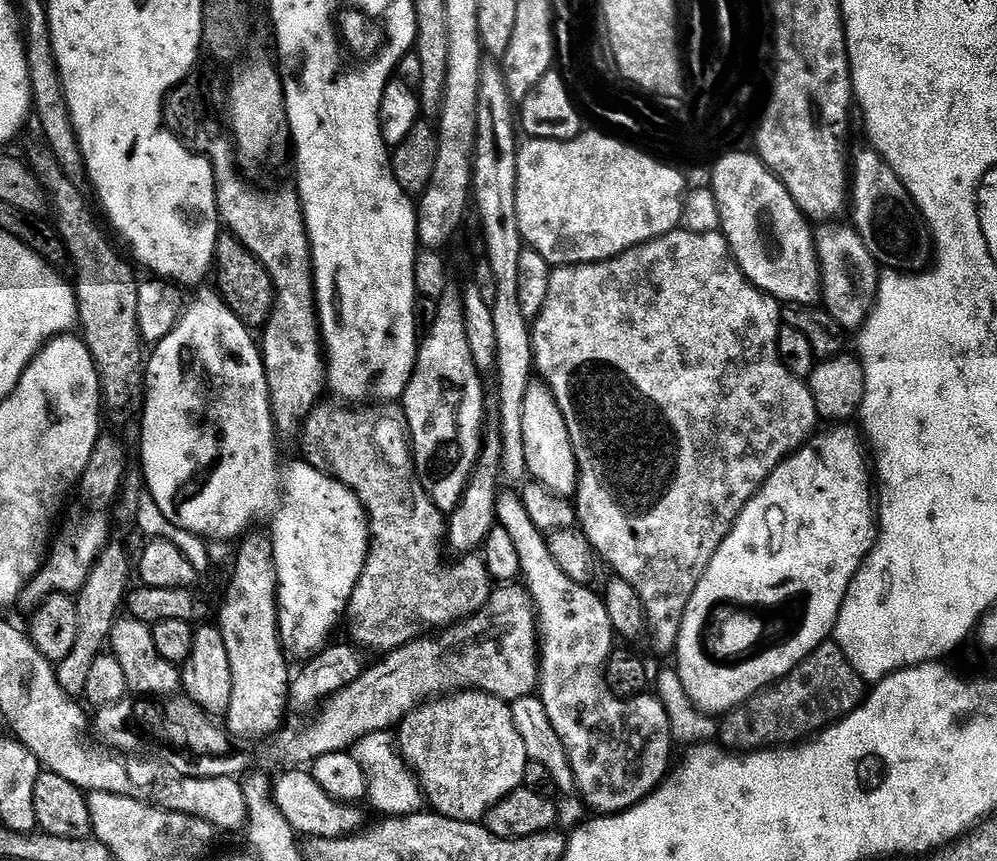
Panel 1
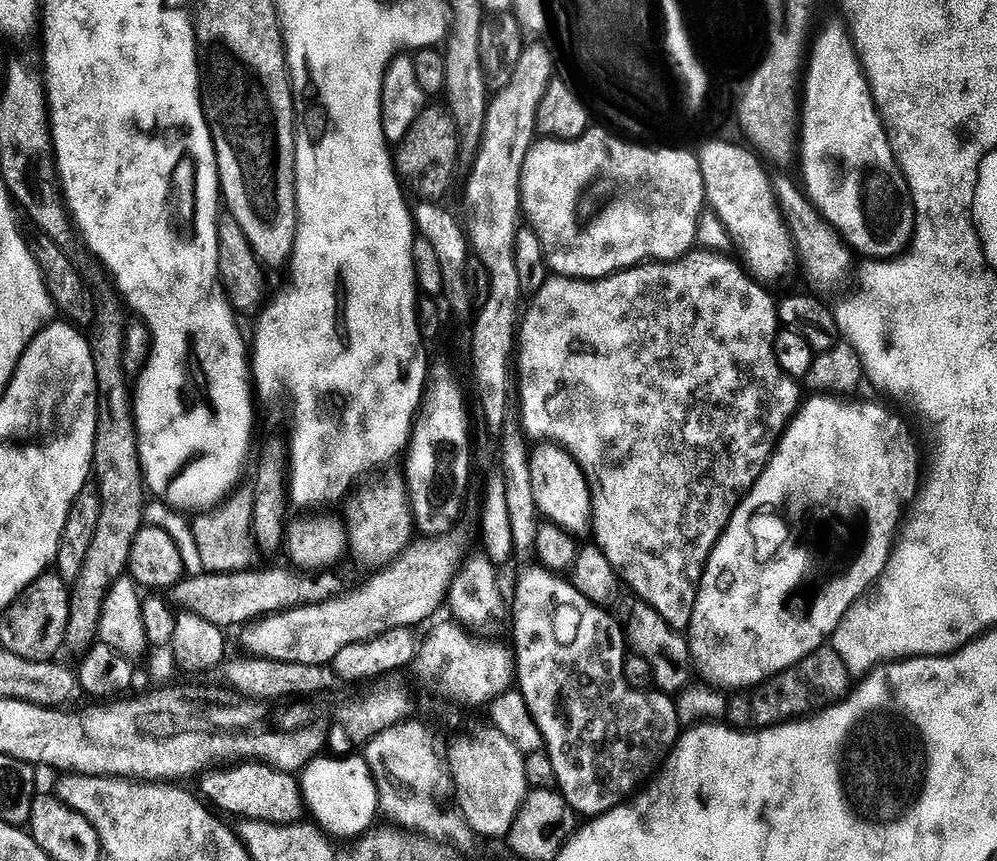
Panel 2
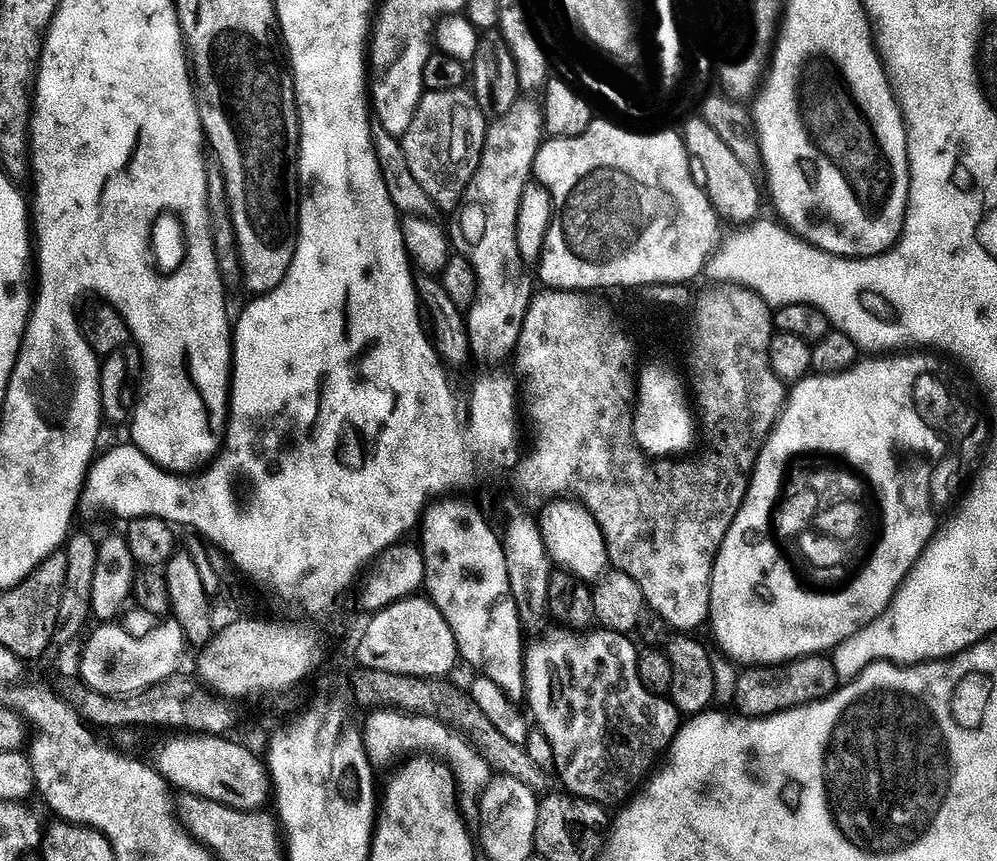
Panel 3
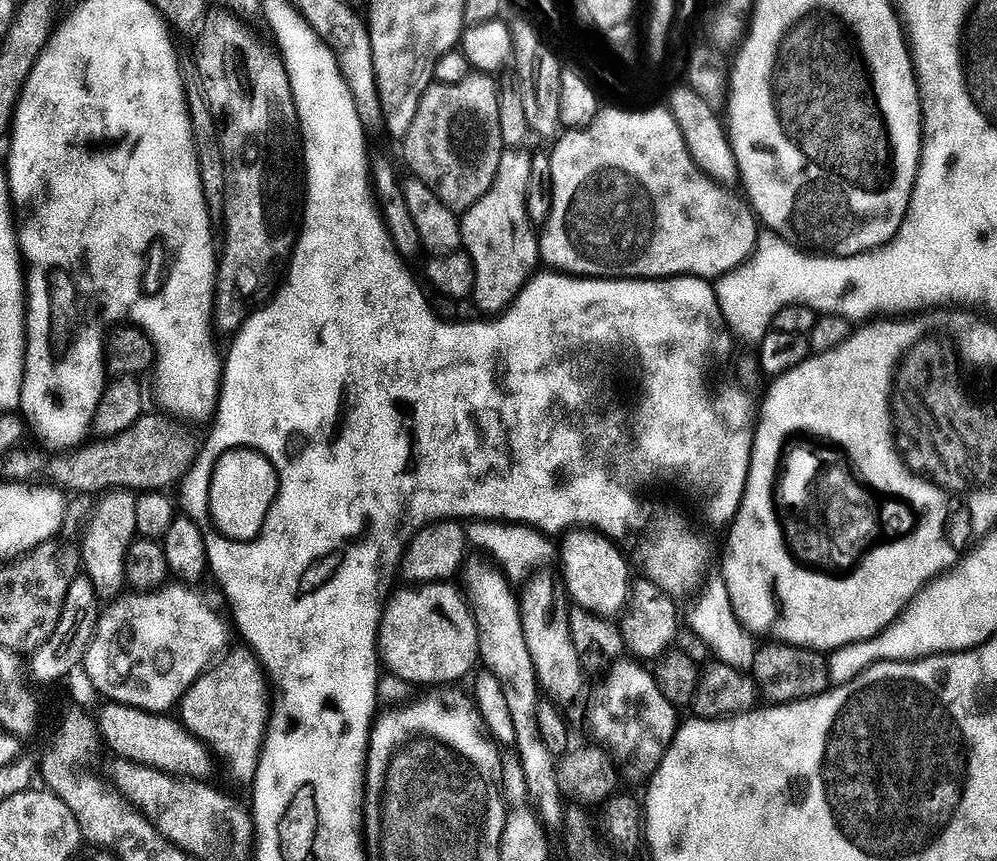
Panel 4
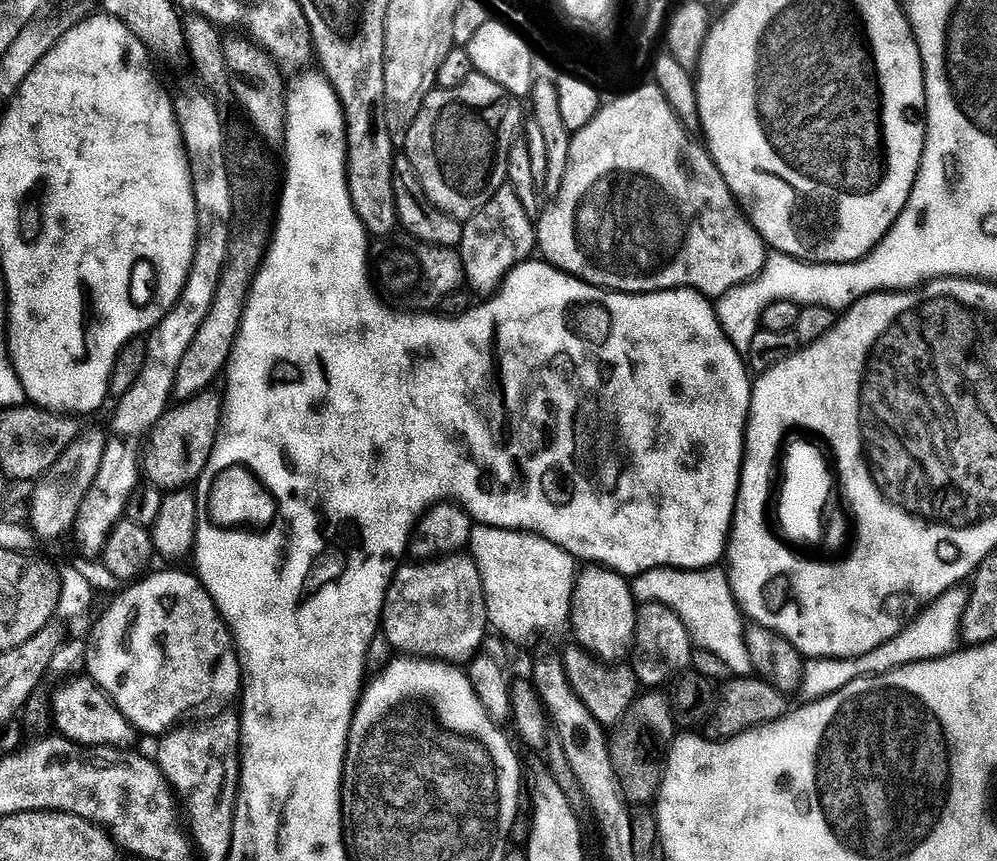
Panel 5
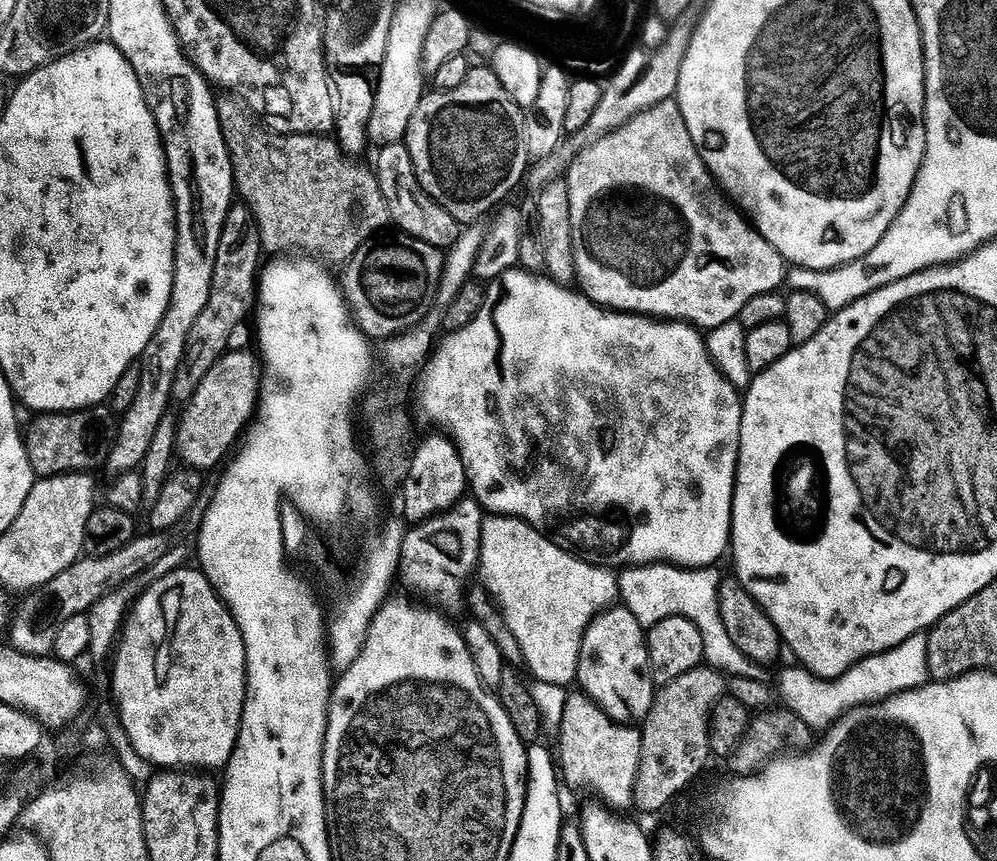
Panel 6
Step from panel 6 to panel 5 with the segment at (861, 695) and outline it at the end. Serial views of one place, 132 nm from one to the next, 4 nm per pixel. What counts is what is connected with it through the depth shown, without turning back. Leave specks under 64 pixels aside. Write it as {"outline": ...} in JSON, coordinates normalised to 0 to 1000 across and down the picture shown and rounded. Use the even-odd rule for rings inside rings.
{"outline":[[[966,682],[955,683],[950,691],[944,692],[942,697],[926,707],[892,748],[886,748],[885,751],[877,754],[871,762],[863,762],[859,767],[850,768],[811,765],[806,772],[802,806],[805,806],[805,812],[810,815],[823,813],[845,801],[862,785],[883,785],[899,776],[908,776],[911,771],[924,771],[927,767],[941,767],[944,762],[952,761],[960,751],[963,720],[967,717],[971,695],[972,689]]]}

